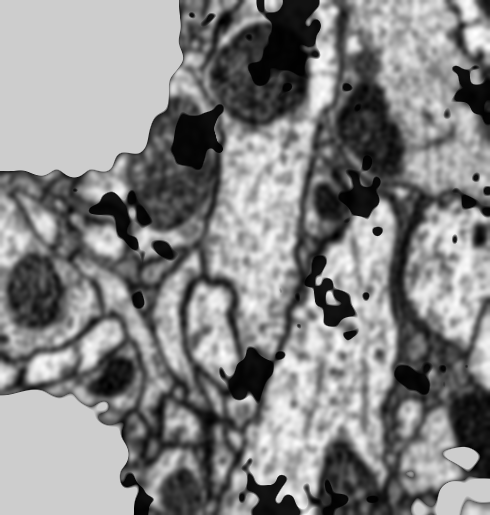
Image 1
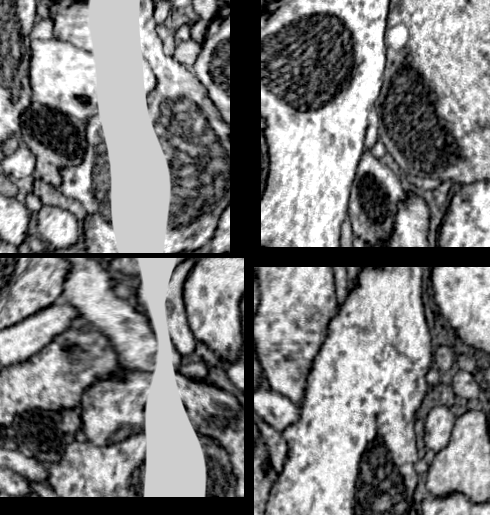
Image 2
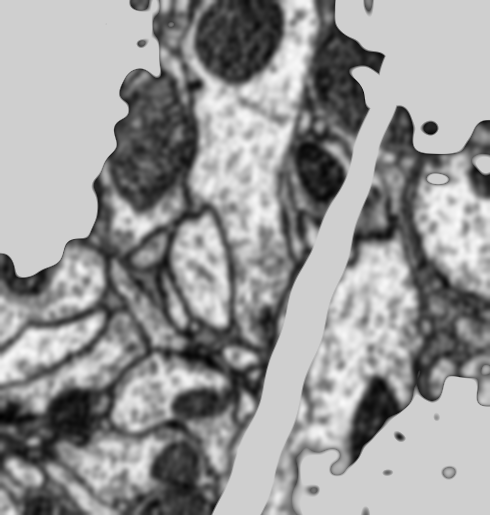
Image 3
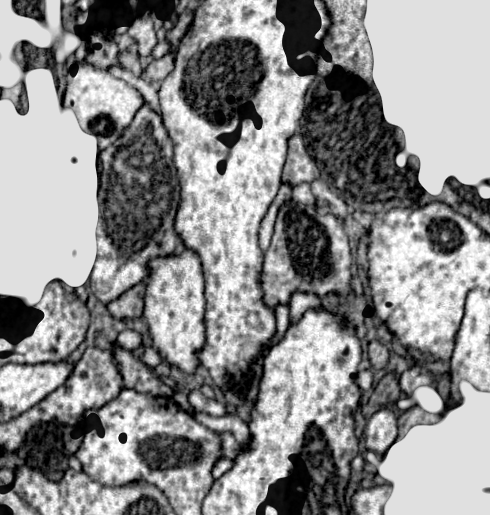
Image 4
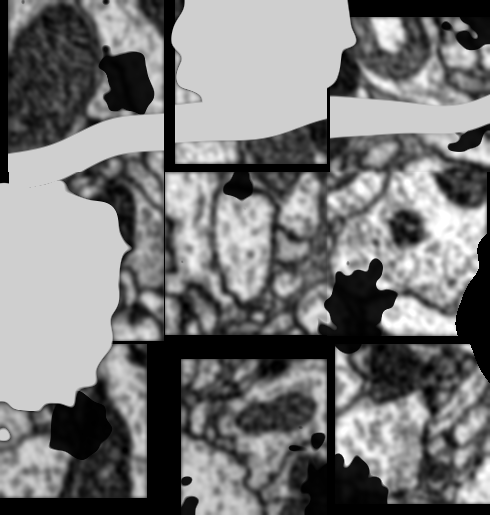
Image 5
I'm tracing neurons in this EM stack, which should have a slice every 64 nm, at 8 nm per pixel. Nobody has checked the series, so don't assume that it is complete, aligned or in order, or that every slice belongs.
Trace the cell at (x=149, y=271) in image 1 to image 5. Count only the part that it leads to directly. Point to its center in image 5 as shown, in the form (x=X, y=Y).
(x=286, y=251)

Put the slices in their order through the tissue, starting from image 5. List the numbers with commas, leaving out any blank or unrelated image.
5, 4, 3, 2, 1

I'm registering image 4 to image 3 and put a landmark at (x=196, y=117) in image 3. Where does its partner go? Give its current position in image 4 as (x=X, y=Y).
(x=180, y=165)

